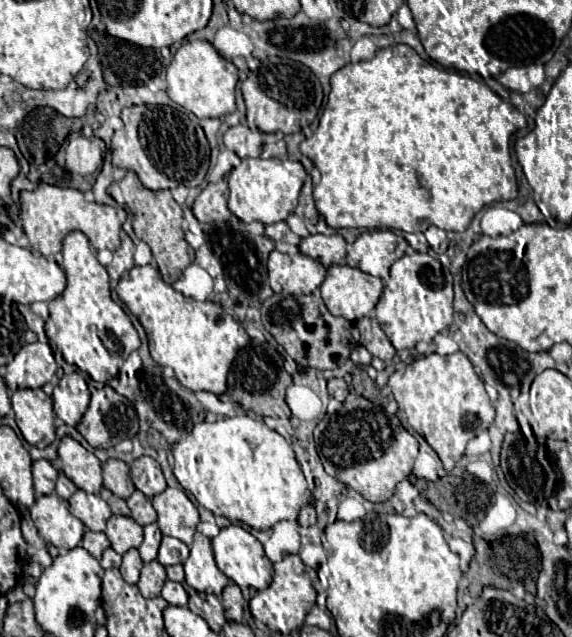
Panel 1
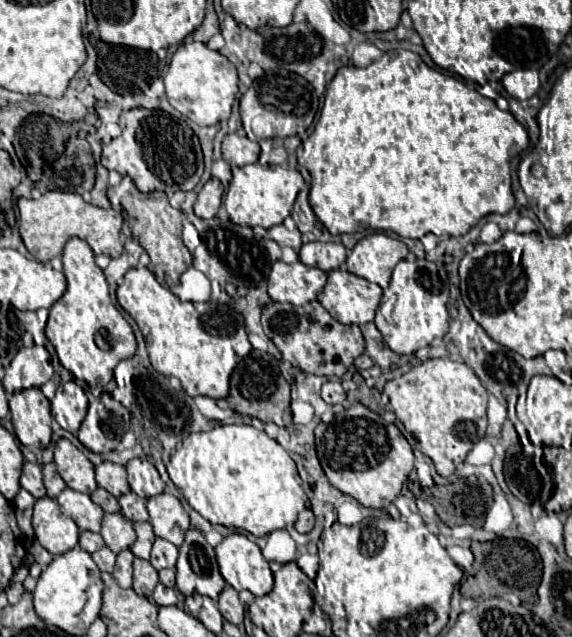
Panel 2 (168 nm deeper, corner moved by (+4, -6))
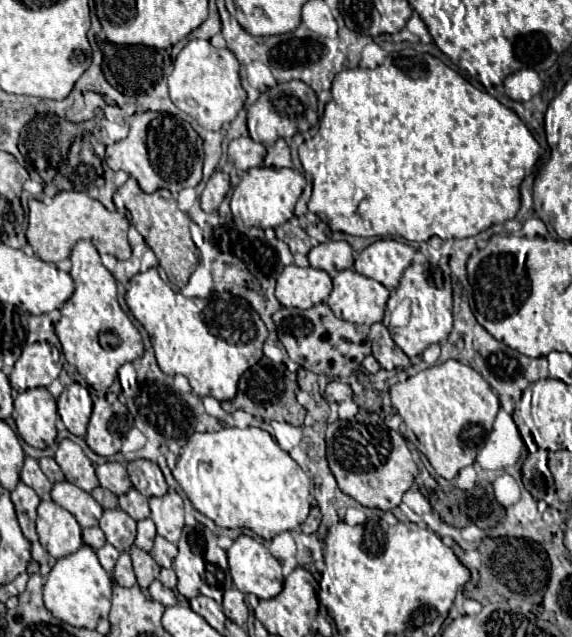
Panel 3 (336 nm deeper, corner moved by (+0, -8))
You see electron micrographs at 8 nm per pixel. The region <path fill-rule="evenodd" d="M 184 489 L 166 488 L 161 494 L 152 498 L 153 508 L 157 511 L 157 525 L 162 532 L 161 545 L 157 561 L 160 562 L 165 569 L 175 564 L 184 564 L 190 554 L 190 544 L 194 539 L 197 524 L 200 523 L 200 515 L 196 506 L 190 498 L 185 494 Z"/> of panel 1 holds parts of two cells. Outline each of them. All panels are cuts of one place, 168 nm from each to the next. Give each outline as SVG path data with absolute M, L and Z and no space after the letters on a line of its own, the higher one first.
M166 488L152 498L157 511L157 525L164 536L172 536L190 547L194 539L200 515L184 489Z
M162 535L157 561L165 569L175 564L184 564L189 554L190 547L187 547L181 540L177 540L177 538L173 538L172 536Z

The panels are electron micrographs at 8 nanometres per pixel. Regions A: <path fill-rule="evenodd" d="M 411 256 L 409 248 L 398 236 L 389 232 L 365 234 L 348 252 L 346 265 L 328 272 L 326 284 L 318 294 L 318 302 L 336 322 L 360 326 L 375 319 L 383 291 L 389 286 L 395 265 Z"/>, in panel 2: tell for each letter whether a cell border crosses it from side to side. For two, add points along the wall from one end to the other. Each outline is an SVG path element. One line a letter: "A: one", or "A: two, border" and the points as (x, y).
A: two, border (344, 266), (352, 273), (376, 283), (383, 290)

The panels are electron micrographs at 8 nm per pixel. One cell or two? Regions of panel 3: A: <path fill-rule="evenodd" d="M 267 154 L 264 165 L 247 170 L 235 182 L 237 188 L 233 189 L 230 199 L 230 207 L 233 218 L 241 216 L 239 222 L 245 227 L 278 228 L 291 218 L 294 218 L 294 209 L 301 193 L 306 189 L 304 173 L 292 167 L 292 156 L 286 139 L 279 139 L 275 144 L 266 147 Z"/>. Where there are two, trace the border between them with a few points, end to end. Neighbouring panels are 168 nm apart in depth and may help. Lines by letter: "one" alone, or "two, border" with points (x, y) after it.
A: two, border (263, 165), (277, 167), (291, 167)

